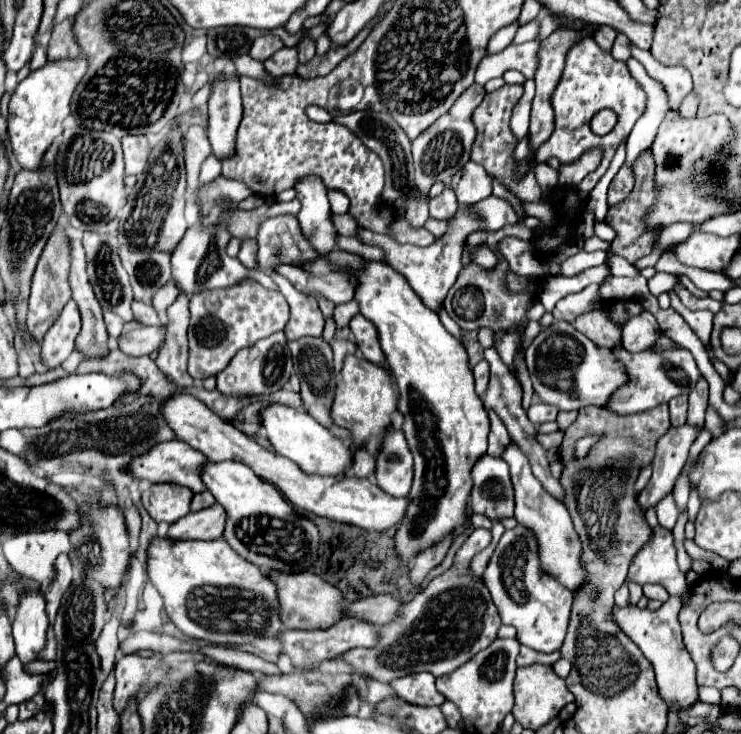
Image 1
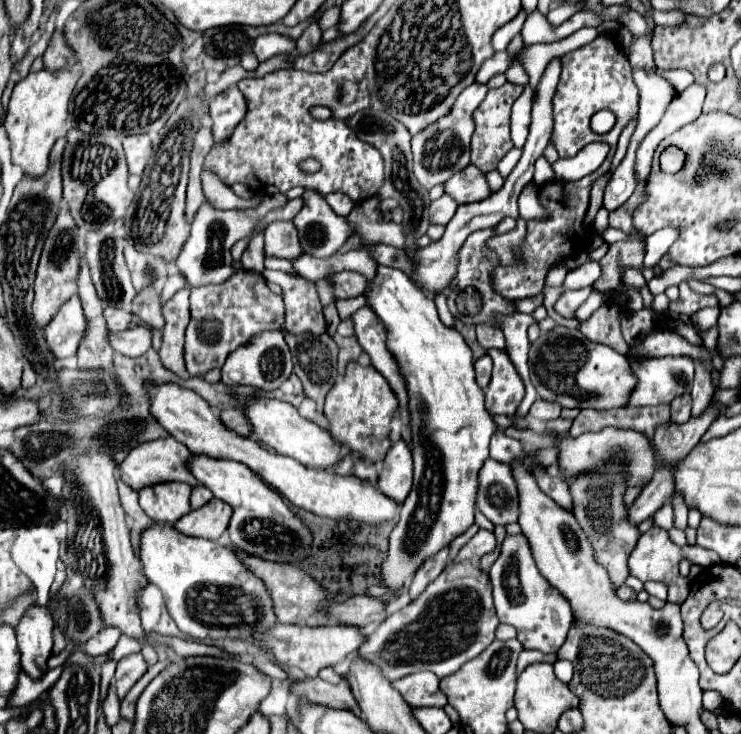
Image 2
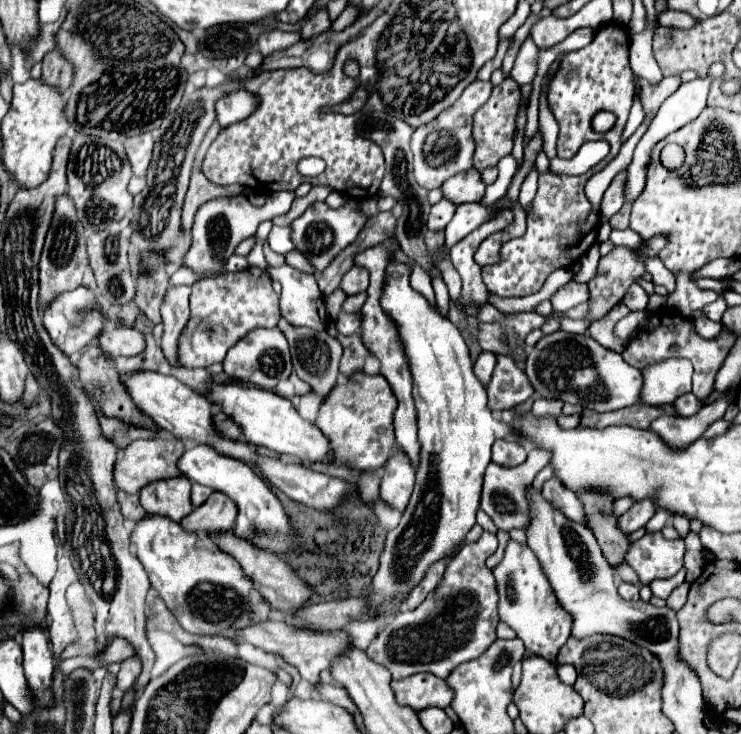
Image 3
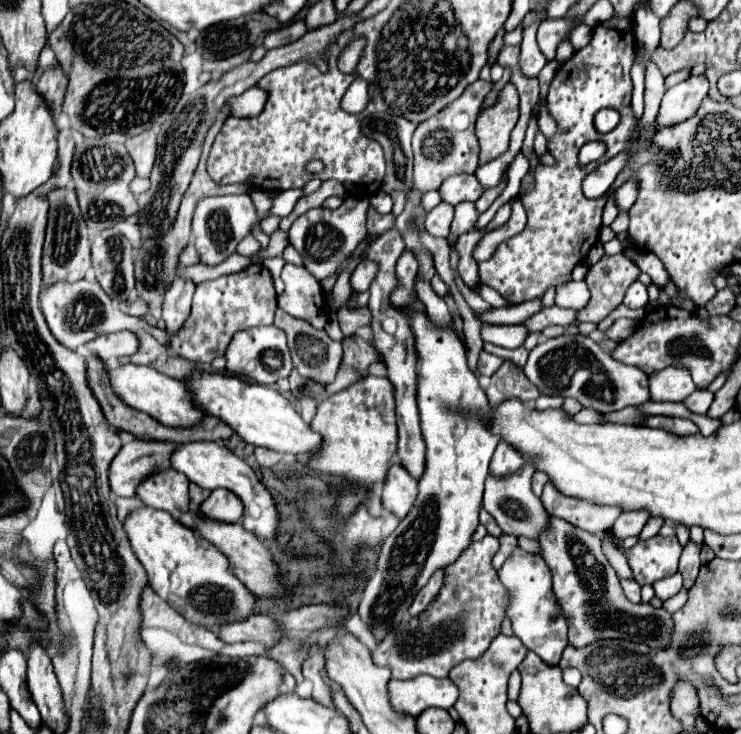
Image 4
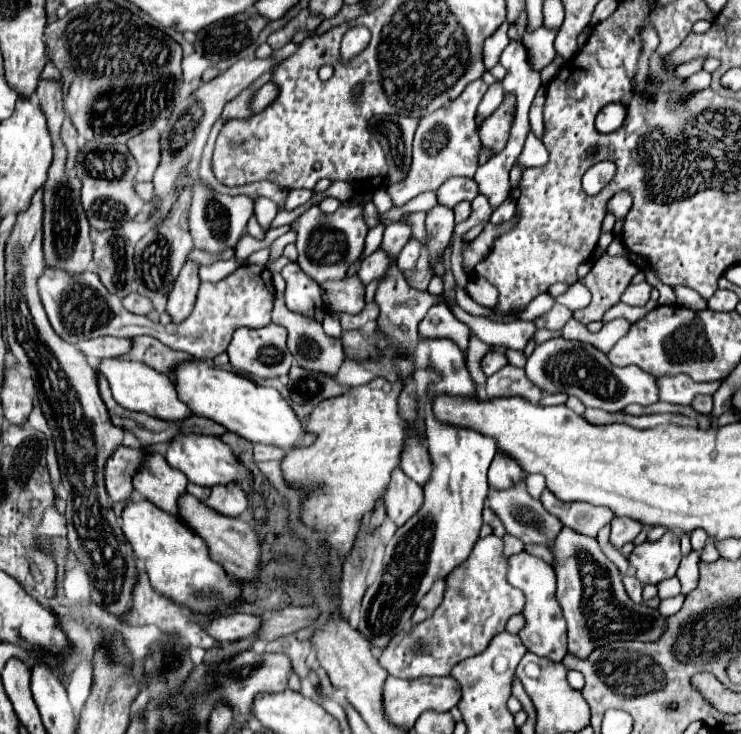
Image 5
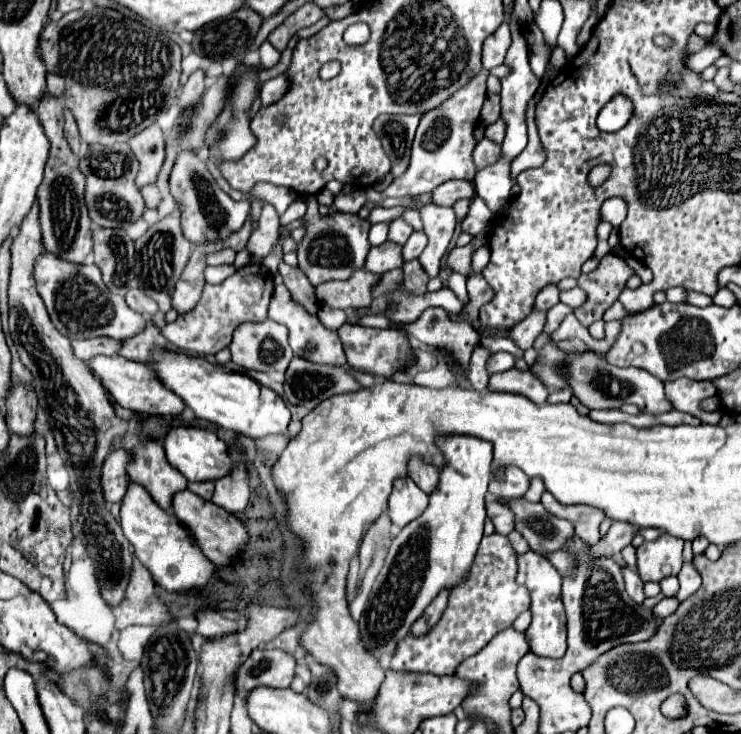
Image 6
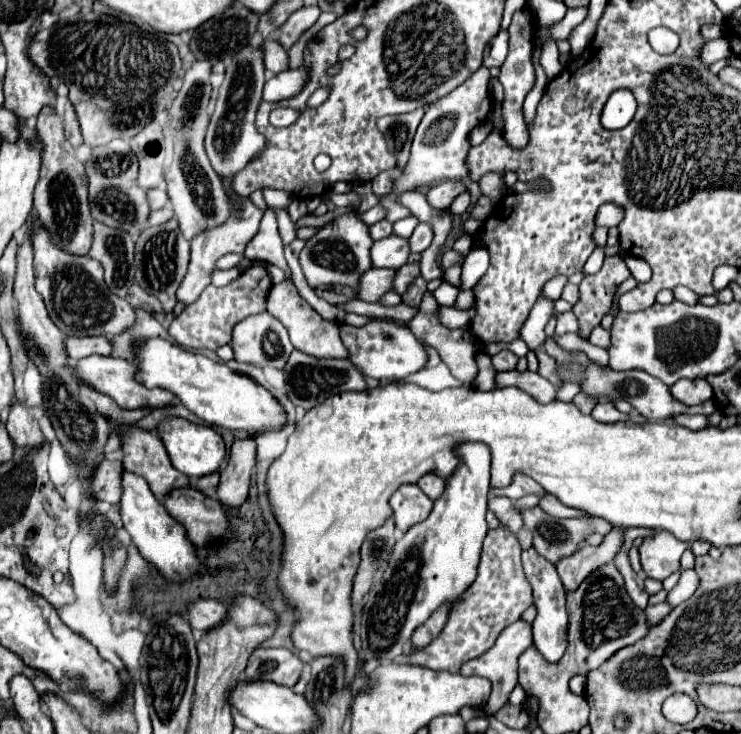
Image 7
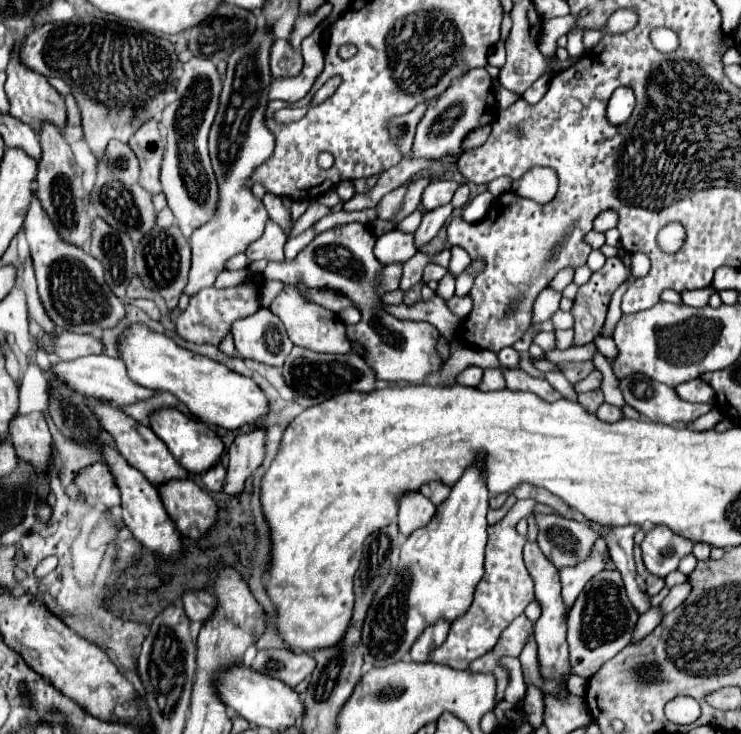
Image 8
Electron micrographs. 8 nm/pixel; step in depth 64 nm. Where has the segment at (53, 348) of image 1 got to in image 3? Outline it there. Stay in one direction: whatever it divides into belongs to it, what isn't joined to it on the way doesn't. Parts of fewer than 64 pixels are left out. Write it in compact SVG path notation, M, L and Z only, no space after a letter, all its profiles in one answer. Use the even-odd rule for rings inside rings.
M80 286L72 292L66 292L62 296L58 296L48 310L44 312L44 328L48 330L52 342L66 354L72 356L76 352L80 352L86 344L90 344L104 328L106 324L106 316L100 312L100 306L96 302L96 296L92 290Z

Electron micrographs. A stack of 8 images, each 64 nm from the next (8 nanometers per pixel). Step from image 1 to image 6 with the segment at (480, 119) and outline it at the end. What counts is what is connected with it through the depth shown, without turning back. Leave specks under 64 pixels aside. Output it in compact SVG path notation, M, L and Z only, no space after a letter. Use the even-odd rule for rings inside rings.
M498 118L494 124L486 126L486 132L484 132L484 138L492 140L494 144L502 144L504 142L504 132L506 132L506 124L502 118Z

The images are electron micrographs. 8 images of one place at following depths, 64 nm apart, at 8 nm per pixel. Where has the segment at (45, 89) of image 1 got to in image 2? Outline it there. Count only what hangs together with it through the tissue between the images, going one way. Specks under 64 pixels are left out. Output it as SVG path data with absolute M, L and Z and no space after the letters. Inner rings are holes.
M72 66L72 72L30 72L24 80L20 80L12 92L4 128L10 138L12 162L18 164L24 174L42 176L48 170L48 154L54 142L66 134L64 120L68 116L70 94L80 78L80 66Z

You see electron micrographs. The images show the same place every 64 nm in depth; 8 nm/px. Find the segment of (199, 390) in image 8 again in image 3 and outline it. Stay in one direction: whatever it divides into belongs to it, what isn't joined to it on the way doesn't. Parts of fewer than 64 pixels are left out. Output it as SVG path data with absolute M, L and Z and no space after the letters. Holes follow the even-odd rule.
M234 382L230 384L214 384L210 388L212 402L222 408L230 418L234 418L236 424L240 424L244 438L254 444L254 446L266 446L278 454L290 454L300 460L308 462L324 462L326 458L332 456L330 442L328 438L316 428L316 424L304 420L298 410L292 406L290 400L268 392L260 388L242 388Z

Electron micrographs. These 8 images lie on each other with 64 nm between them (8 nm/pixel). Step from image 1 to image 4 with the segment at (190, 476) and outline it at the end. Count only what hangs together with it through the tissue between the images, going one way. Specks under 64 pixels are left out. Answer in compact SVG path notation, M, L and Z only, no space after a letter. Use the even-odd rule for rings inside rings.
M134 438L124 444L110 466L110 488L116 496L134 496L142 478L170 468L172 452L180 444Z

